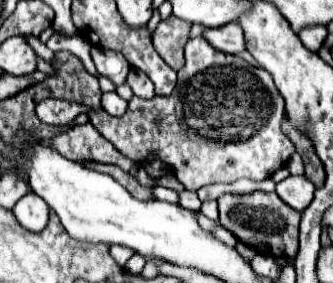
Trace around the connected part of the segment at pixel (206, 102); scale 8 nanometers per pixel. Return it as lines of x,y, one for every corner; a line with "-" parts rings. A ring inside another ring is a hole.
203,36
187,42
185,60
187,64
179,70
179,82
171,96
155,96
151,100
135,96
121,118
113,118
105,110
85,110
77,102
55,98
39,102
37,116
45,124
65,126
79,112
87,112
99,134
123,156
143,162
149,152
157,152
185,190
193,192
215,182
235,182
239,178
265,180
283,168
295,146
281,130
285,104
271,74
247,64
239,56
215,50
-
153,118
161,118
161,122
153,122

